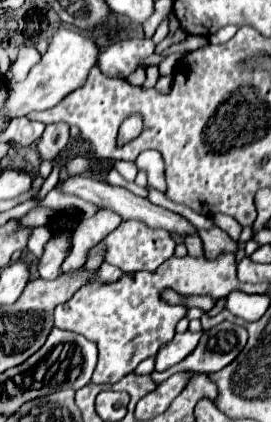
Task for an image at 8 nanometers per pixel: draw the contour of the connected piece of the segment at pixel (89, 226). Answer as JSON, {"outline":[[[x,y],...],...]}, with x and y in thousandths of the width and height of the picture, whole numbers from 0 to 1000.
{"outline":[[[365,498],[351,512],[299,521],[269,555],[269,592],[225,630],[232,645],[277,640],[277,630],[306,630],[321,616],[314,602],[325,602],[336,583],[365,578],[410,545],[424,545],[424,536],[439,536],[439,526],[446,512],[410,498]]]}

